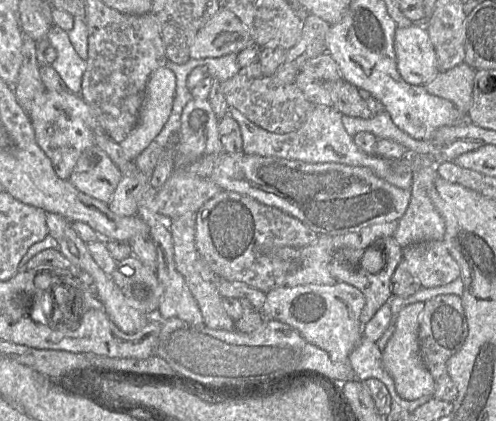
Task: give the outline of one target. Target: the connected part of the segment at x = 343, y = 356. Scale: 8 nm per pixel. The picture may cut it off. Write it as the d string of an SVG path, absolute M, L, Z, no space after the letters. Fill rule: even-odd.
M344 282L333 285L283 285L266 293L262 313L266 319L279 320L296 329L308 342L326 351L336 363L348 363L352 350L363 338L360 315L365 296L356 287Z

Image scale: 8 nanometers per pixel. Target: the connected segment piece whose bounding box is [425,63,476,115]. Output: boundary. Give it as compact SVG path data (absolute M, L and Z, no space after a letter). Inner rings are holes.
M461 63L439 72L425 85L425 89L434 96L451 101L461 113L467 115L472 104L475 71L471 66Z

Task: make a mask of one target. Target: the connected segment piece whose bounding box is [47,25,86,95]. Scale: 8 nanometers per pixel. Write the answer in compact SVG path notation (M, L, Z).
M51 25L47 37L50 45L57 52L57 58L52 64L52 68L58 73L69 92L81 95L86 61L82 60L75 51L67 32L59 27Z

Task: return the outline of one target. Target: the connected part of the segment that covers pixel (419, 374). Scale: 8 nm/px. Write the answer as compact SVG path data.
M416 302L406 306L399 313L395 332L382 351L382 362L394 379L398 394L405 400L416 400L422 396L433 395L434 379L424 364L418 341L420 318L424 311L424 302Z

